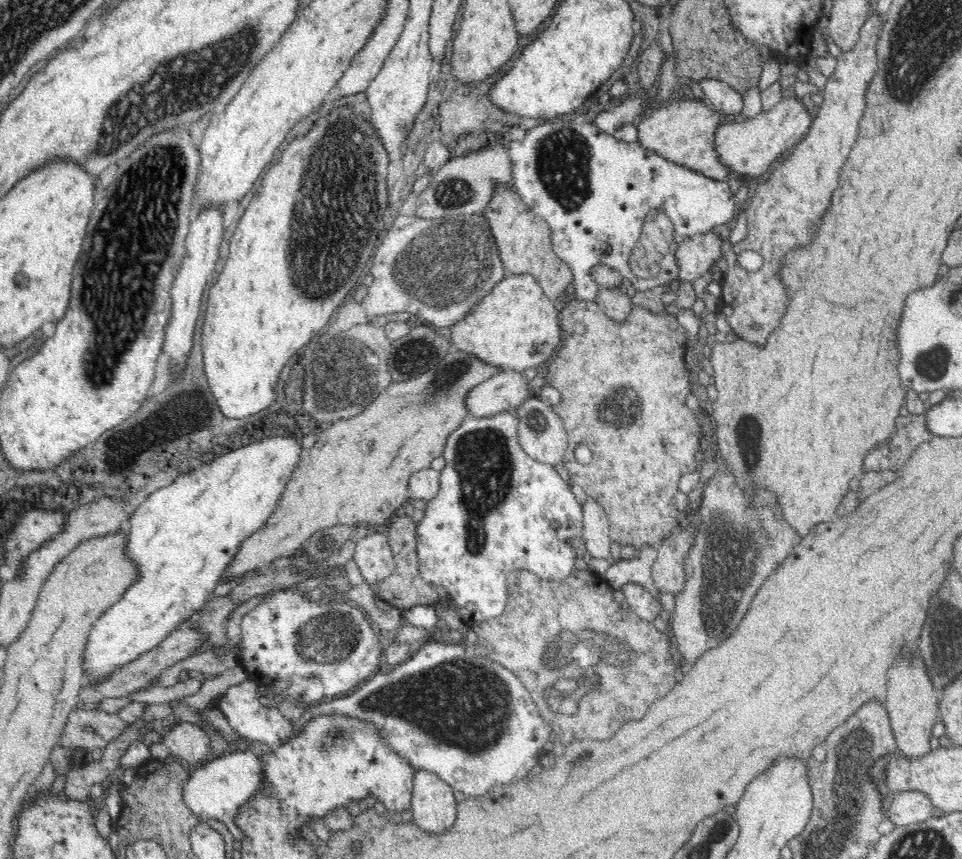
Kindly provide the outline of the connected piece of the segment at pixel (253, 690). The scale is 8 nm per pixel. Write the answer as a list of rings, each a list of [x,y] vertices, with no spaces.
[[[247,678],[241,684],[228,688],[213,703],[224,713],[229,724],[240,737],[247,740],[258,740],[258,742],[263,742],[270,748],[276,749],[276,746],[282,746],[284,742],[288,742],[288,738],[296,736],[296,732],[300,730],[300,724],[288,721],[277,705],[272,704],[270,707],[264,707],[258,701],[260,697],[258,687],[259,685],[254,683],[252,678]]]

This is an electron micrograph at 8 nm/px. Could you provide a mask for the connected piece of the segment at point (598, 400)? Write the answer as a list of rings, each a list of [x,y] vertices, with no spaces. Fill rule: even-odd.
[[[581,301],[581,302],[569,302],[569,303],[563,303],[561,306],[559,306],[559,315],[560,315],[560,326],[561,326],[561,332],[563,333],[562,339],[561,339],[561,344],[556,348],[556,352],[554,357],[548,362],[550,366],[548,366],[548,374],[550,374],[550,378],[545,378],[545,384],[551,387],[556,388],[558,392],[561,395],[561,400],[560,403],[556,406],[553,406],[549,404],[553,408],[553,412],[556,412],[557,416],[560,416],[562,418],[562,421],[565,423],[566,427],[566,432],[567,432],[567,452],[565,453],[564,459],[563,459],[563,465],[568,469],[568,474],[572,474],[572,484],[574,483],[579,483],[583,490],[586,491],[588,496],[592,499],[598,499],[602,500],[602,507],[604,507],[604,510],[606,511],[606,516],[608,517],[608,521],[610,524],[610,532],[611,532],[611,539],[615,540],[618,542],[621,546],[623,545],[630,545],[634,546],[634,548],[637,550],[637,552],[640,551],[640,548],[644,546],[644,544],[651,544],[654,548],[658,548],[660,546],[660,543],[662,542],[662,539],[666,536],[669,536],[670,534],[673,534],[677,531],[677,524],[680,520],[681,517],[681,509],[682,509],[682,504],[681,502],[681,496],[680,496],[680,491],[678,490],[678,480],[680,480],[680,477],[683,474],[686,474],[688,472],[693,472],[695,470],[696,466],[696,461],[698,461],[699,457],[701,456],[701,450],[703,447],[700,444],[700,436],[702,432],[701,428],[701,420],[698,420],[698,414],[702,414],[702,412],[695,412],[692,414],[690,412],[690,408],[686,406],[686,398],[688,398],[688,394],[690,394],[690,388],[692,387],[691,385],[691,380],[689,376],[689,371],[688,369],[684,368],[684,350],[687,348],[688,344],[688,335],[686,335],[686,330],[678,323],[678,320],[676,317],[672,316],[672,314],[669,314],[666,309],[662,310],[659,313],[652,313],[651,311],[647,311],[643,309],[642,307],[634,307],[628,318],[624,320],[623,322],[621,320],[615,320],[614,318],[608,317],[604,311],[600,310],[598,303],[594,301]],[[578,446],[587,446],[588,450],[592,451],[592,460],[588,462],[587,465],[581,465],[580,463],[577,462],[575,458],[575,449]]]

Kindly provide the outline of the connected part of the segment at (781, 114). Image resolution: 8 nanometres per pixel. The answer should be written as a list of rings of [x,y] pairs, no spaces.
[[[800,97],[782,98],[776,106],[762,110],[750,119],[736,123],[720,124],[716,128],[716,153],[720,163],[724,163],[730,174],[754,183],[768,175],[770,164],[778,156],[788,151],[808,134],[812,126],[812,116]]]

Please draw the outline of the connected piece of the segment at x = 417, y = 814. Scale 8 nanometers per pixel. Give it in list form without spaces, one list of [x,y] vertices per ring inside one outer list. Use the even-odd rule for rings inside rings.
[[[417,769],[413,776],[410,809],[407,816],[417,828],[428,833],[442,833],[457,817],[453,788],[437,774]]]

